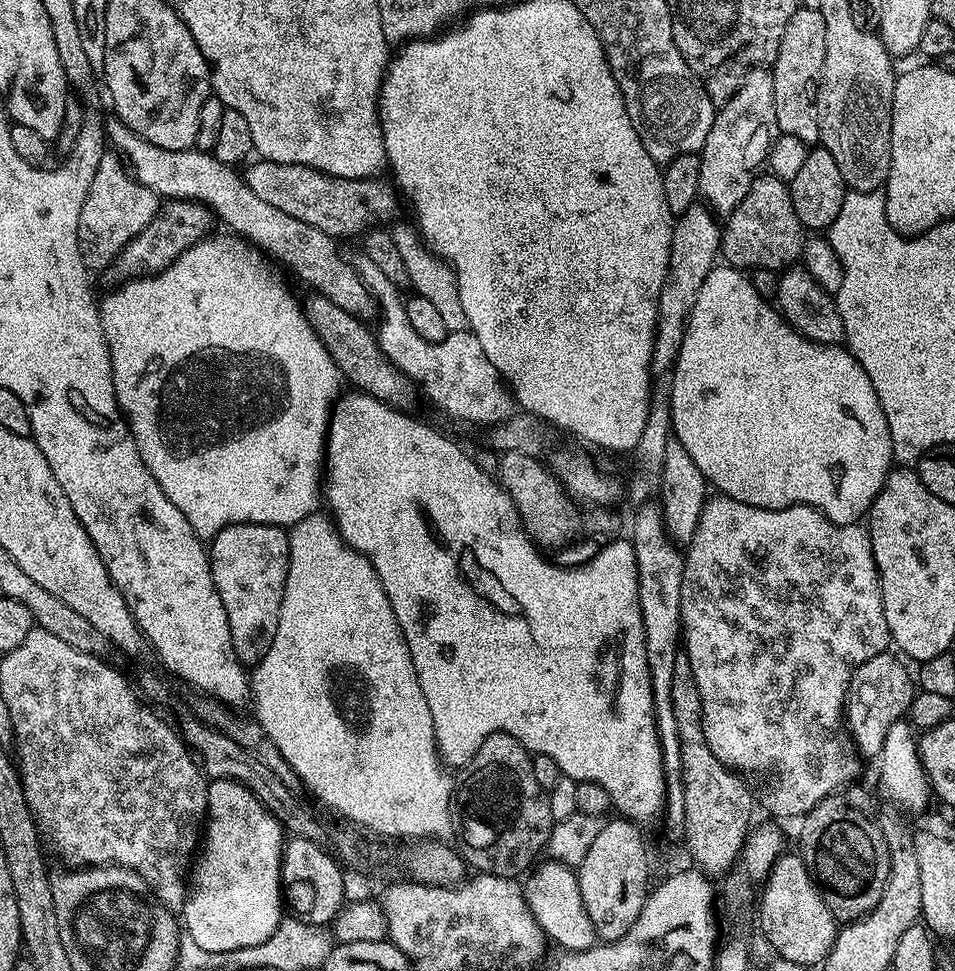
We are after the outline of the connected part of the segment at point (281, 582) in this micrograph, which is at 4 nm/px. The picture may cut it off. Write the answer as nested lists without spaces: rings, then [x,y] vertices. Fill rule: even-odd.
[[[227,524],[210,540],[212,577],[226,606],[236,656],[245,666],[255,666],[270,650],[288,573],[288,532],[273,524]]]

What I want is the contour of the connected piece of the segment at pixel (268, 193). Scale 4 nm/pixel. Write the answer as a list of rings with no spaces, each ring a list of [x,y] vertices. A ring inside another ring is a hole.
[[[263,158],[255,162],[257,164],[247,165],[248,173],[245,171],[242,177],[250,190],[262,198],[262,202],[270,202],[274,210],[282,210],[282,214],[290,214],[290,218],[298,218],[333,238],[359,237],[377,222],[394,219],[402,205],[397,189],[391,183],[388,185],[384,178],[347,180],[297,164]]]

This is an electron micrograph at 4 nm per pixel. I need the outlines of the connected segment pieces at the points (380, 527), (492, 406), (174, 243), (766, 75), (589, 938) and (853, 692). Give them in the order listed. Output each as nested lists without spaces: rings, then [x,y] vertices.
[[[352,390],[349,396],[341,395],[333,407],[332,419],[328,421],[322,496],[344,543],[372,563],[382,582],[382,590],[386,590],[386,598],[390,598],[390,606],[394,606],[394,618],[398,618],[398,626],[422,686],[422,694],[426,694],[426,706],[430,706],[430,718],[434,718],[434,738],[441,761],[449,769],[459,769],[470,763],[474,754],[478,754],[478,746],[482,746],[487,736],[505,732],[518,738],[518,742],[529,752],[554,758],[561,776],[569,776],[577,782],[598,782],[598,786],[605,787],[606,794],[610,794],[612,799],[613,809],[621,817],[659,817],[664,801],[664,767],[656,729],[652,679],[646,662],[646,634],[638,598],[638,566],[631,539],[624,538],[606,545],[593,560],[577,568],[559,568],[543,560],[540,557],[541,549],[522,527],[515,500],[509,492],[505,492],[504,485],[498,482],[497,477],[487,476],[450,437],[427,428],[422,421],[408,415],[412,414],[394,408],[383,400],[375,400],[367,392]]]
[[[361,257],[360,260],[356,264],[357,272],[363,278],[364,285],[368,287],[368,293],[371,294],[375,307],[378,309],[378,316],[380,312],[380,329],[377,327],[374,333],[380,349],[384,351],[385,358],[403,376],[407,376],[423,395],[425,392],[429,402],[438,411],[445,412],[452,420],[465,420],[468,424],[495,426],[503,424],[509,416],[513,415],[514,410],[508,407],[508,400],[513,395],[498,374],[498,370],[494,370],[494,364],[490,362],[490,358],[480,360],[480,364],[476,364],[476,360],[472,360],[472,352],[476,352],[476,356],[486,356],[486,350],[482,350],[482,342],[472,344],[475,334],[468,330],[464,335],[464,340],[460,340],[460,335],[456,332],[456,340],[449,340],[447,337],[442,342],[426,342],[426,338],[421,338],[415,332],[414,326],[410,326],[410,321],[406,319],[405,297],[400,296],[401,289],[394,282],[390,282],[390,278],[386,278],[386,274],[382,274],[382,270],[378,270],[378,266],[374,266],[374,262],[370,262],[368,257]]]
[[[168,200],[156,213],[155,218],[138,234],[115,259],[114,269],[120,278],[139,278],[150,276],[153,272],[161,272],[177,260],[183,252],[199,244],[209,235],[214,225],[214,213],[205,204],[198,204],[195,200]]]
[[[764,66],[751,69],[745,72],[736,91],[719,105],[710,134],[706,134],[704,149],[698,153],[702,162],[700,196],[717,217],[727,218],[738,202],[746,198],[750,186],[765,167],[777,135],[772,73]]]
[[[549,859],[547,863],[537,863],[527,877],[529,880],[523,881],[524,901],[551,943],[553,940],[569,952],[585,952],[597,943],[598,937],[590,922],[590,914],[586,914],[586,906],[582,904],[582,890],[578,886],[576,872],[557,860]]]
[[[887,651],[870,658],[870,662],[863,664],[852,676],[852,684],[848,687],[846,728],[855,751],[864,758],[879,757],[890,726],[901,721],[914,697],[914,676],[908,673],[909,665],[899,655],[892,655],[891,651]]]

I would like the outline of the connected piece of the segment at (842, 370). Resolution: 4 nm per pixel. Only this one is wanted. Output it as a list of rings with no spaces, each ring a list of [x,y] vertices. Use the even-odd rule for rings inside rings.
[[[717,266],[710,274],[706,274],[706,282],[702,282],[702,290],[698,290],[698,302],[694,302],[694,310],[690,314],[688,325],[684,327],[684,341],[680,347],[680,353],[676,355],[672,372],[674,374],[672,394],[674,439],[682,442],[686,454],[694,458],[694,466],[698,466],[705,481],[717,493],[755,508],[789,508],[795,504],[805,504],[816,509],[835,524],[855,524],[867,517],[874,498],[882,490],[889,472],[894,467],[892,439],[886,414],[882,410],[882,402],[878,402],[878,394],[870,382],[870,374],[862,370],[862,366],[852,357],[847,347],[815,344],[812,340],[807,340],[803,334],[795,332],[789,326],[779,311],[765,297],[758,294],[758,290],[754,290],[751,279],[741,269]]]

